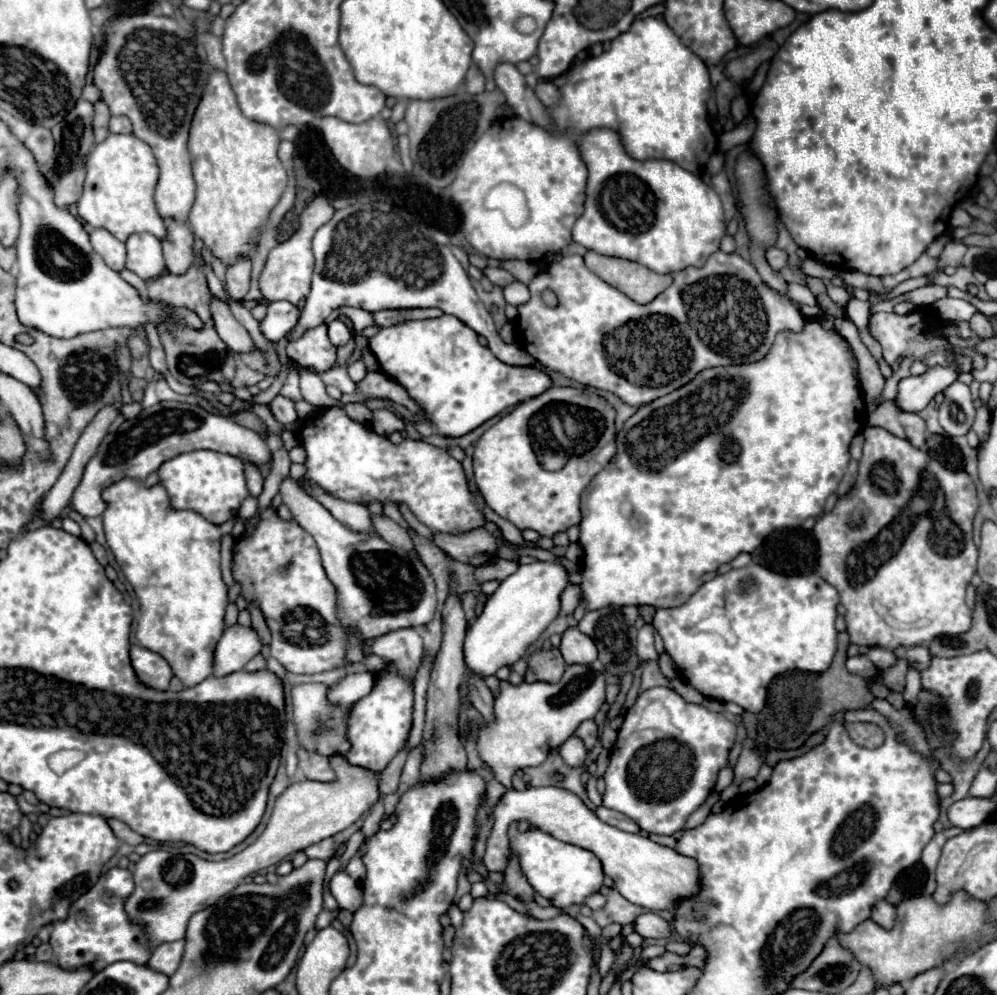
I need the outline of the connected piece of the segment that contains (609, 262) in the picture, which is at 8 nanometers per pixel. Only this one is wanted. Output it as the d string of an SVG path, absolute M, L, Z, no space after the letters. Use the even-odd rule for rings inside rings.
M590 250L584 254L584 262L596 276L600 276L604 282L618 288L622 294L626 294L638 304L652 302L664 288L672 284L670 274L666 276L656 274L650 268L632 260L602 256ZM664 280L666 280L666 286L664 286Z

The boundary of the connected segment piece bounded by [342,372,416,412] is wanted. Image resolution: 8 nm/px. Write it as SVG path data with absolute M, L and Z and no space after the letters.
M368 372L368 374L364 376L364 380L358 382L356 394L358 394L358 398L356 398L356 396L342 396L342 404L356 402L356 400L360 402L360 400L364 400L364 398L390 398L392 402L402 404L402 406L406 406L408 410L416 412L416 404L408 398L406 390L404 390L400 384L388 380L382 372Z

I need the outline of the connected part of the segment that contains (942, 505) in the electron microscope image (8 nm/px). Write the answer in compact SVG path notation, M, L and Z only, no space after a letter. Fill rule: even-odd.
M864 428L862 434L866 442L856 484L814 526L820 554L818 576L838 590L846 606L850 642L894 650L898 646L918 646L936 636L966 632L972 612L964 596L978 560L978 550L972 542L972 520L978 512L974 480L964 470L954 472L940 466L928 452L892 436L884 428ZM946 514L962 532L946 532Z

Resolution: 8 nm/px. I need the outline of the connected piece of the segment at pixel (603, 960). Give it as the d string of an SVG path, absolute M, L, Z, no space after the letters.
M606 939L602 947L601 957L598 963L598 969L602 979L608 974L614 960L615 952L608 946L610 939Z

